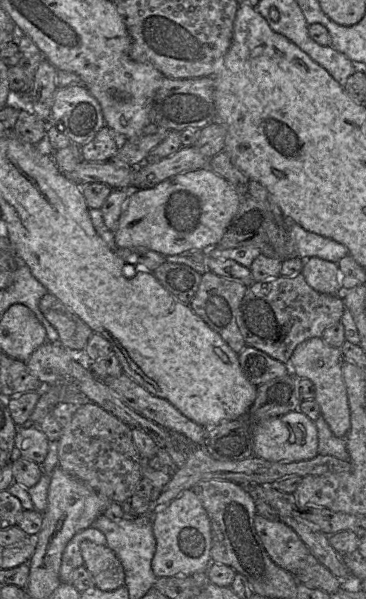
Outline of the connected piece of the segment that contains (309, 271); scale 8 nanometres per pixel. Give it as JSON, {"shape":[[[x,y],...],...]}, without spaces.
{"shape":[[[318,257],[304,259],[302,274],[310,287],[323,294],[343,292],[338,264]]]}

